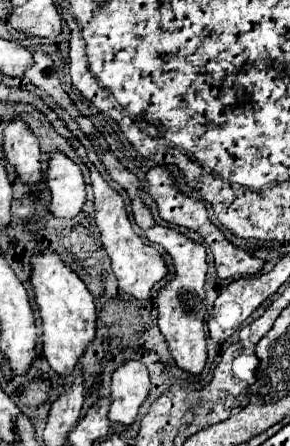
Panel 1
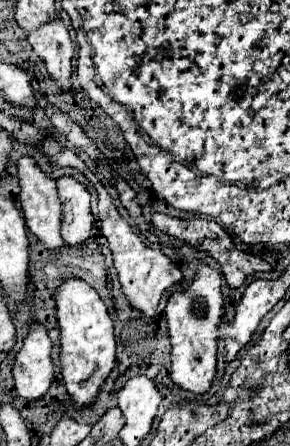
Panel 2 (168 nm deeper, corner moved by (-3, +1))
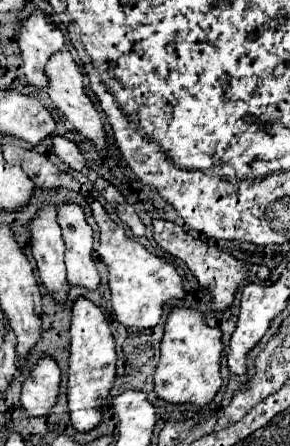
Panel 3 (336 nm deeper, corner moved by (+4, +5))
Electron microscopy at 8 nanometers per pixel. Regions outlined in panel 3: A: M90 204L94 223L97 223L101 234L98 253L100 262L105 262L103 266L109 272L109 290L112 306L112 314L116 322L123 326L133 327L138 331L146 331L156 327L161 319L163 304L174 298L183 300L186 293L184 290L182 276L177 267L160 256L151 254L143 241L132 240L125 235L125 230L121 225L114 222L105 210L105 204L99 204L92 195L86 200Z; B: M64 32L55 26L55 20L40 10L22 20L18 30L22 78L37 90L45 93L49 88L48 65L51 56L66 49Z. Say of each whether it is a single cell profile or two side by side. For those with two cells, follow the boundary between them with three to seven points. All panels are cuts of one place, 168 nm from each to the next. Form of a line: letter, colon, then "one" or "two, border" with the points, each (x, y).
A: one
B: one

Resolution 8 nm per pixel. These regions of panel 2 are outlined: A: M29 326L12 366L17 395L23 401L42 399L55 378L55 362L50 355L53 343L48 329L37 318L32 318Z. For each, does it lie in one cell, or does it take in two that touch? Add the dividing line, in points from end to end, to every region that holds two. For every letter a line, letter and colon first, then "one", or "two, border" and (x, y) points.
A: one

